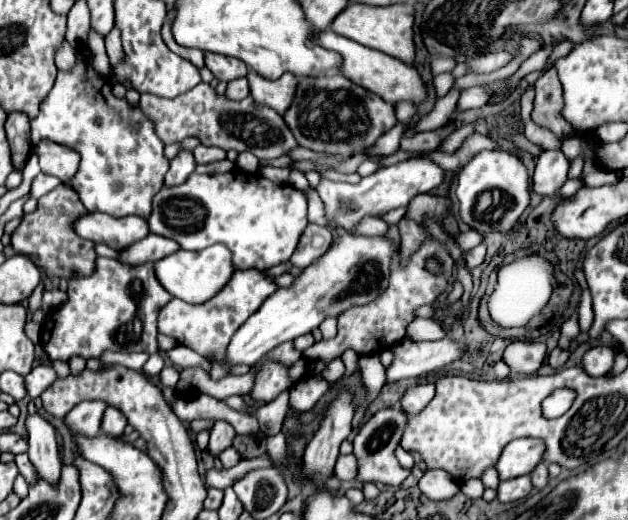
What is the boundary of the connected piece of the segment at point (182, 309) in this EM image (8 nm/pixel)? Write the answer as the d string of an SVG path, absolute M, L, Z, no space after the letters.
M237 270L227 282L225 290L215 294L209 302L203 304L187 304L179 298L167 302L159 312L159 332L173 336L177 344L187 346L201 354L203 358L213 358L223 362L223 350L227 350L235 330L243 326L243 322L277 290L273 278L263 276L259 270Z

